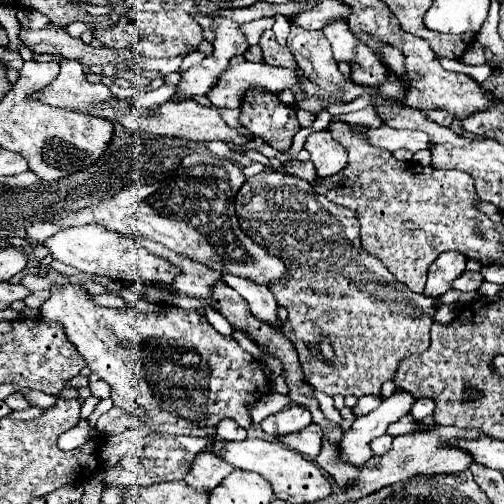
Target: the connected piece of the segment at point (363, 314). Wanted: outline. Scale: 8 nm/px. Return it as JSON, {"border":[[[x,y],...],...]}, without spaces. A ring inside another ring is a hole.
{"border":[[[264,170],[248,178],[238,190],[236,214],[242,230],[254,242],[264,244],[266,248],[270,248],[270,252],[296,252],[296,260],[286,262],[288,278],[280,280],[270,290],[276,296],[278,304],[288,310],[282,332],[294,344],[306,382],[314,390],[320,390],[328,396],[376,396],[380,394],[380,386],[386,380],[392,380],[402,358],[422,354],[430,346],[430,328],[434,324],[432,316],[436,312],[436,298],[414,294],[402,284],[398,286],[396,278],[388,272],[388,268],[384,268],[378,258],[364,252],[362,246],[354,246],[354,242],[348,242],[348,220],[358,220],[354,218],[356,212],[344,206],[336,206],[326,196],[318,194],[302,178]],[[322,338],[328,338],[332,344],[332,360],[322,360],[320,356],[316,356],[316,352],[310,350],[310,346],[318,346]]]}

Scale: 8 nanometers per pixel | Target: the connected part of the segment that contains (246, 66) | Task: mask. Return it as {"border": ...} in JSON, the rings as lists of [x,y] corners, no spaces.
{"border":[[[242,62],[226,68],[206,98],[218,108],[240,108],[248,84],[258,84],[278,94],[300,80],[302,78],[298,70],[276,68],[264,62]]]}

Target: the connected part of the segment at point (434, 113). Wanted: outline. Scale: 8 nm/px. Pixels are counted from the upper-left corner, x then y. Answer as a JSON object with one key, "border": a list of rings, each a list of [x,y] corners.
{"border":[[[430,110],[426,116],[428,116],[428,120],[436,122],[440,126],[446,126],[446,128],[450,128],[454,122],[454,116],[450,112],[444,112],[444,110]]]}

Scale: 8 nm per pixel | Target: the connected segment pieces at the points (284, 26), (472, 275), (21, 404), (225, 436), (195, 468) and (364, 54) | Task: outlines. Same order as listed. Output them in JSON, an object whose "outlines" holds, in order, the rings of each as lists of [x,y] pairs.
{"outlines":[[[[274,16],[276,18],[276,24],[274,24],[274,34],[276,34],[276,40],[278,40],[278,44],[282,44],[282,46],[286,46],[286,38],[288,38],[288,28],[290,28],[290,22],[288,22],[288,18],[284,18],[284,16]]],[[[464,272],[452,286],[456,290],[462,290],[462,292],[478,292],[478,288],[482,286],[484,278],[480,276],[480,272]]],[[[14,392],[14,394],[6,396],[4,402],[6,402],[12,410],[26,410],[26,408],[30,408],[30,404],[24,400],[24,396],[22,396],[20,392]]],[[[224,418],[218,424],[218,438],[222,438],[222,440],[244,440],[246,438],[246,430],[236,420]]],[[[204,452],[200,456],[196,456],[196,460],[192,462],[192,468],[188,470],[188,474],[184,476],[184,482],[192,488],[196,488],[198,492],[210,492],[214,490],[230,472],[234,472],[234,468],[224,462],[222,458]]],[[[358,42],[356,44],[356,56],[352,60],[350,78],[358,84],[376,86],[376,84],[382,84],[388,80],[388,70],[366,44]]]]}

